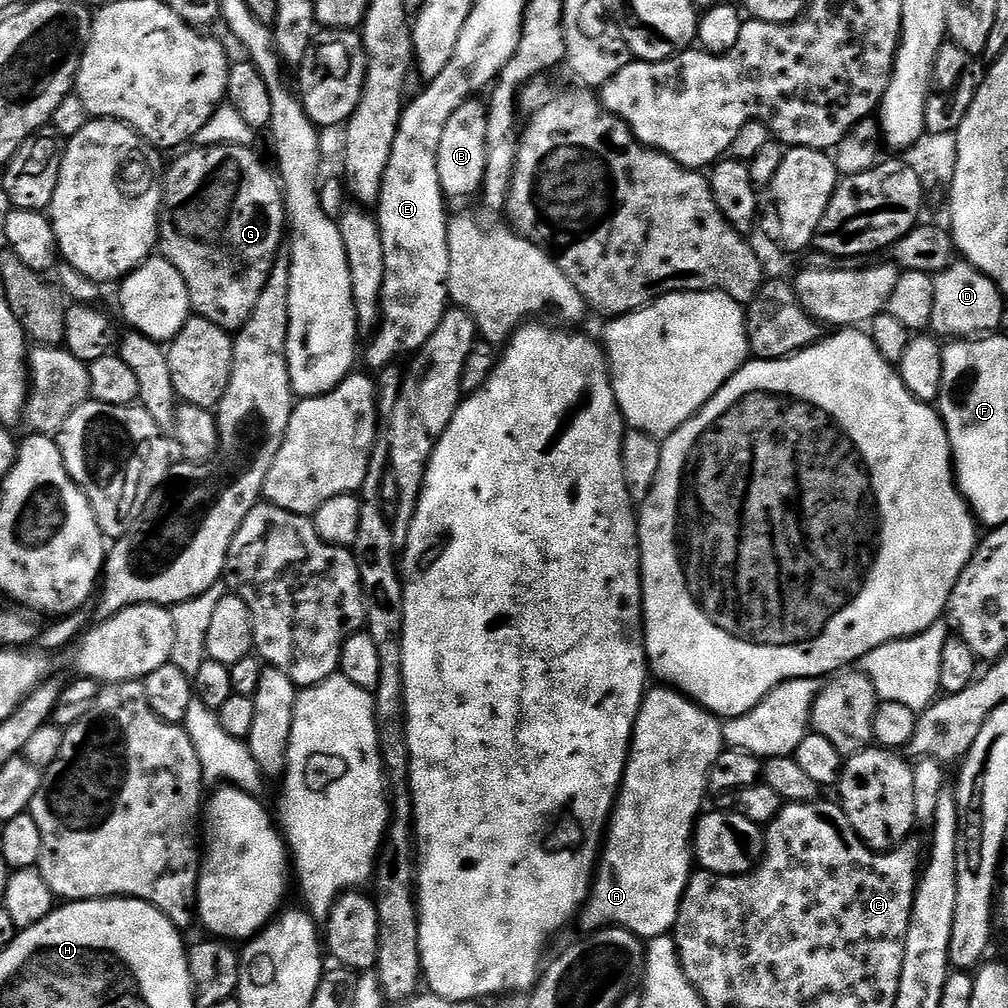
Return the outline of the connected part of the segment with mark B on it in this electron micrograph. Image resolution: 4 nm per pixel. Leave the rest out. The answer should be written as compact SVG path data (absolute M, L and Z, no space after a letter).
M469 98L450 114L446 130L442 130L442 142L438 142L438 178L449 201L472 196L484 186L486 170L486 122L488 109L480 98Z

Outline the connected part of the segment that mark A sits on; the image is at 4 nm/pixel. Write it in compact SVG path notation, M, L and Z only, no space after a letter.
M652 686L645 691L632 728L632 747L628 750L624 780L616 793L592 886L582 908L588 930L615 926L633 932L635 936L651 938L663 937L675 929L680 899L694 872L694 825L705 807L708 771L714 766L714 758L718 758L725 748L721 721L689 700L683 692L667 686Z

